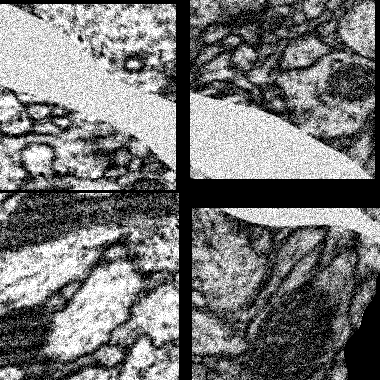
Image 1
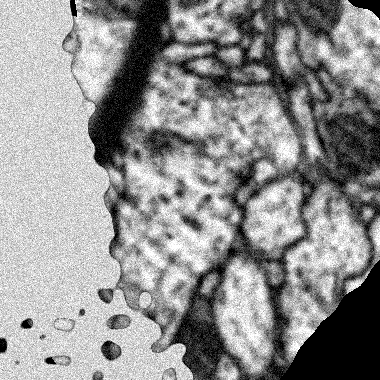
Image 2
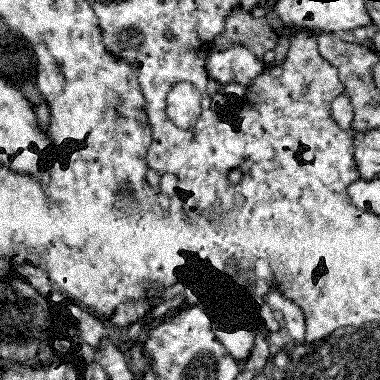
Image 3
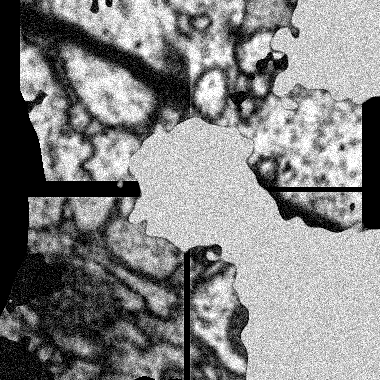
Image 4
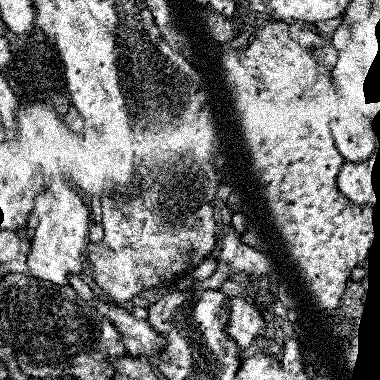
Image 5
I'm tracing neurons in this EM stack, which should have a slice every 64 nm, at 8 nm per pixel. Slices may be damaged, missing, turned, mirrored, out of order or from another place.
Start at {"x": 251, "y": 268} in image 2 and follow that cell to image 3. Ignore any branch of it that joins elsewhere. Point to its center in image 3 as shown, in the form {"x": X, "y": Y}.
{"x": 0, "y": 114}

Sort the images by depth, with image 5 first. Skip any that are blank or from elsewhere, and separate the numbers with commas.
5, 1, 4, 3, 2

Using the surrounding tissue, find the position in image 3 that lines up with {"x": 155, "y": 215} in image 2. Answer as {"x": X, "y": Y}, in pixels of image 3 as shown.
{"x": 106, "y": 149}

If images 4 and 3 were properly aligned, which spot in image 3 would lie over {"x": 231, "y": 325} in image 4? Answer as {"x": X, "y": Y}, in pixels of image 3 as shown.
{"x": 182, "y": 372}

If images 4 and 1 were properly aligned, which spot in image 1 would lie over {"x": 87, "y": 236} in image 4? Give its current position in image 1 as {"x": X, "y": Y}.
{"x": 222, "y": 342}

